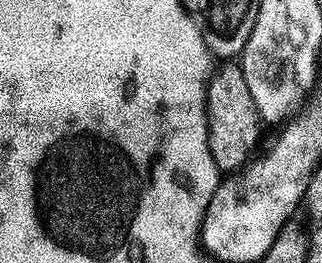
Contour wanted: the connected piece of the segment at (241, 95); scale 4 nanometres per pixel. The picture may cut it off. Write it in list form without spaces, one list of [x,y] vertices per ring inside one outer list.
[[[224,65],[215,72],[208,92],[208,148],[221,173],[236,173],[249,162],[260,139],[262,120],[250,97],[246,77],[238,65]]]

